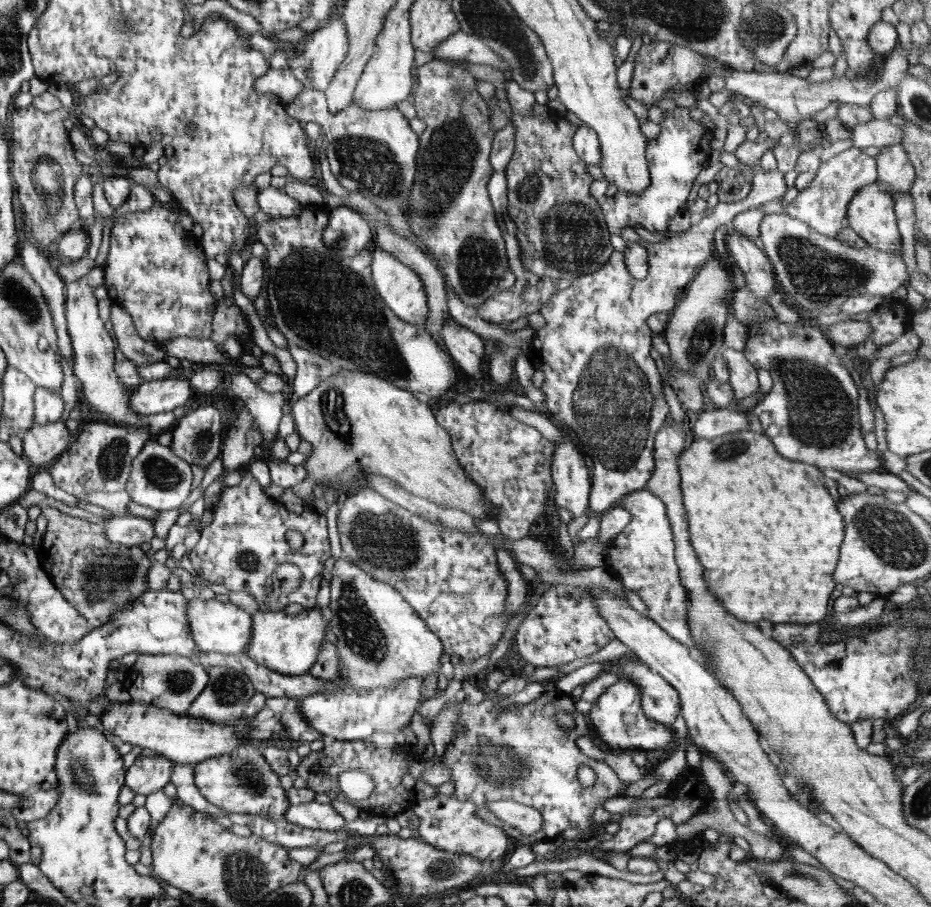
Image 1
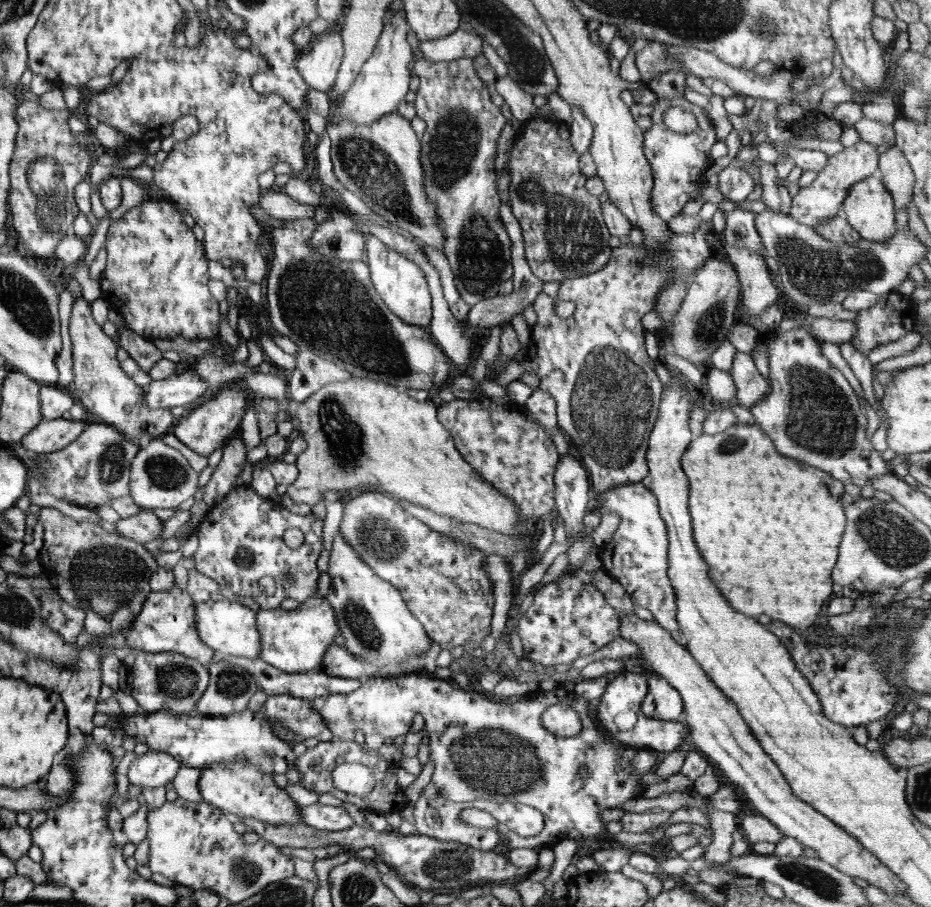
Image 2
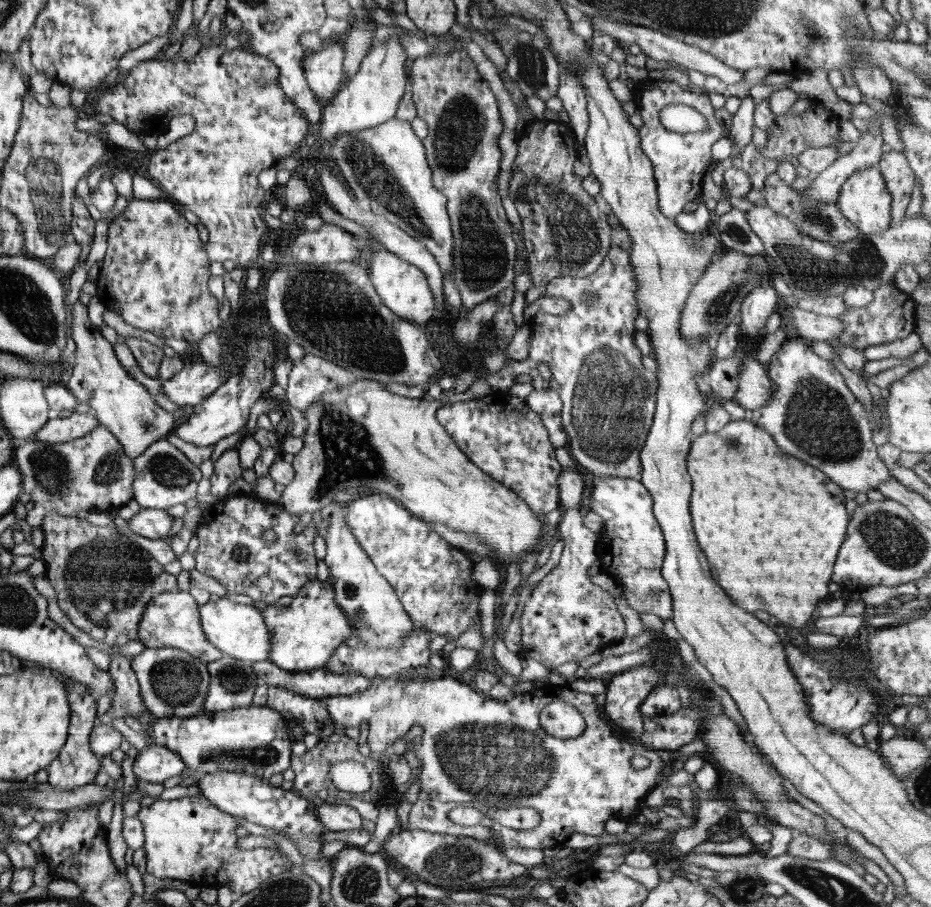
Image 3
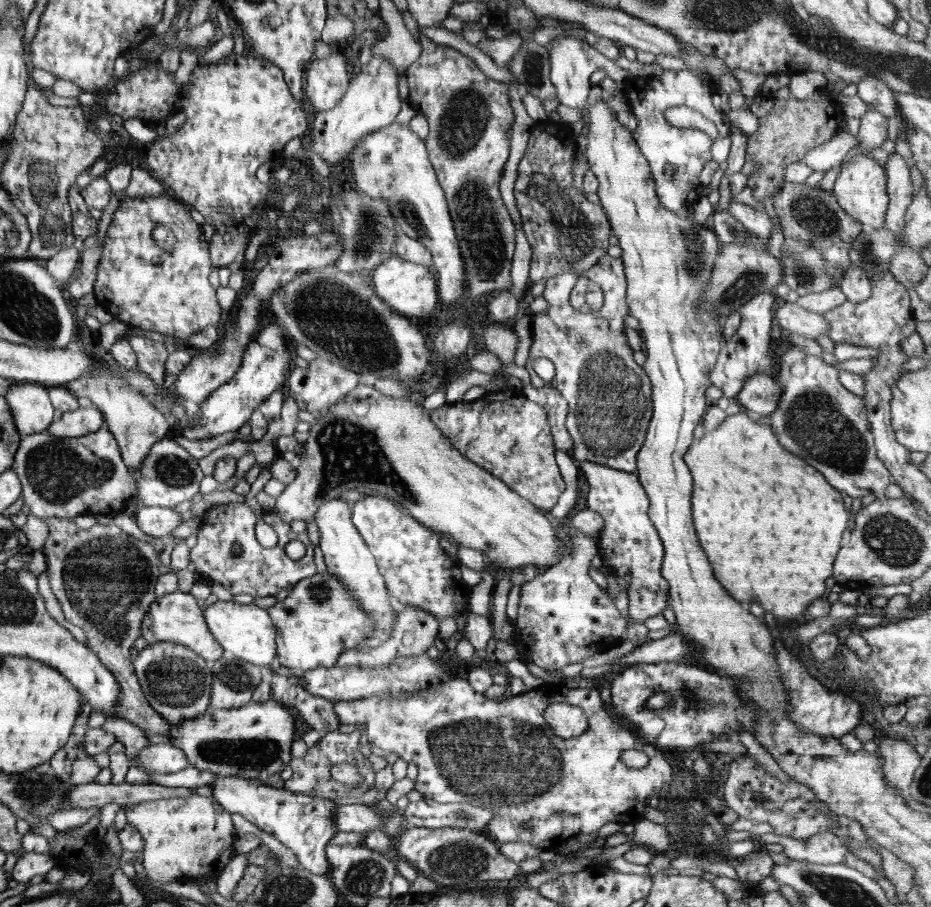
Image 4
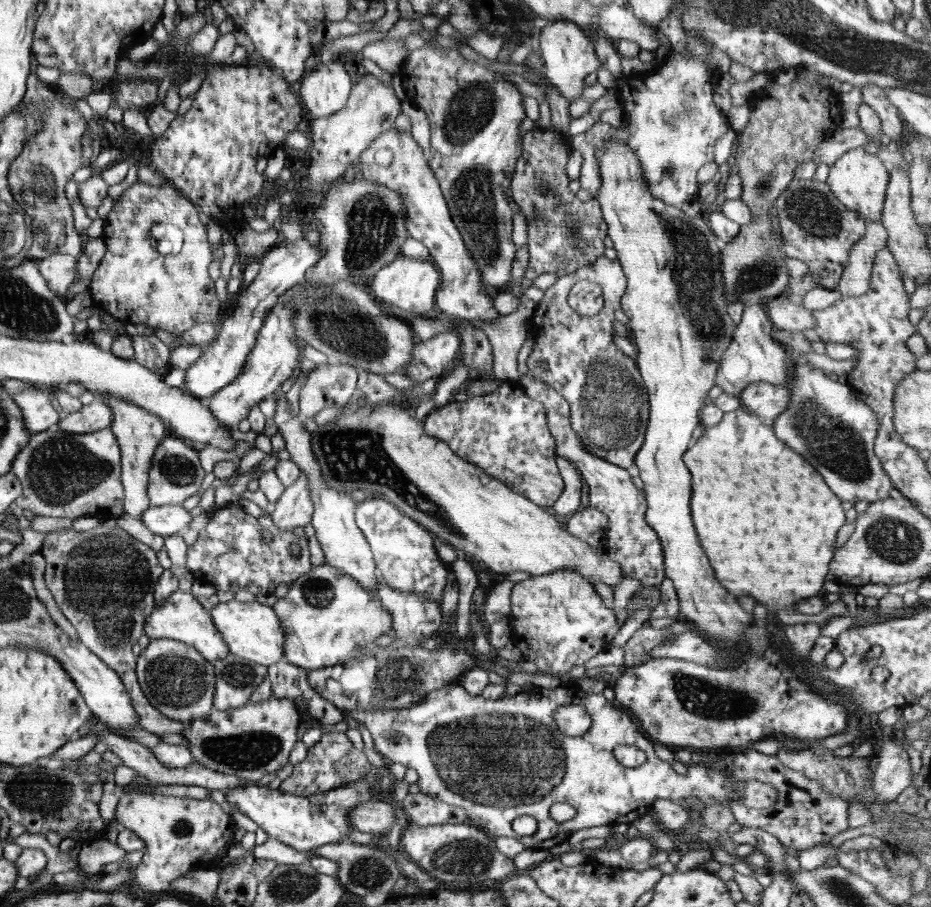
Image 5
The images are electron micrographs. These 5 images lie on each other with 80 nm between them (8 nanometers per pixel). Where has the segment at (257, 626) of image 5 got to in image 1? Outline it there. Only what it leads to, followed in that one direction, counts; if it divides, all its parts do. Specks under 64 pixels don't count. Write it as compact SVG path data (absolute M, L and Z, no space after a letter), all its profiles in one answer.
M198 596L187 601L186 618L197 647L204 652L220 652L222 654L238 654L247 652L252 636L252 616L229 600L227 603L217 599L200 599Z

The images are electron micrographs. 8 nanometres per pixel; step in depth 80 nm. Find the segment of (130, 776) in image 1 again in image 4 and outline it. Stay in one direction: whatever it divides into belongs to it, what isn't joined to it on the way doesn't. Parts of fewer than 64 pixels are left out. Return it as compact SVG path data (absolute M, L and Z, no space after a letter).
M172 743L148 745L138 753L138 758L138 768L142 768L146 774L172 774L189 765L189 758L186 758L183 750Z

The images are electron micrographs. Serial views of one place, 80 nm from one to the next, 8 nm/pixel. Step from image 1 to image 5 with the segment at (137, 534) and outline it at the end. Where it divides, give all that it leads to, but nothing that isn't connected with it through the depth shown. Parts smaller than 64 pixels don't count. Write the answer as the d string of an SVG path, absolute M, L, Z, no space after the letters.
M151 505L142 513L141 520L146 528L164 538L186 530L192 515L182 505Z

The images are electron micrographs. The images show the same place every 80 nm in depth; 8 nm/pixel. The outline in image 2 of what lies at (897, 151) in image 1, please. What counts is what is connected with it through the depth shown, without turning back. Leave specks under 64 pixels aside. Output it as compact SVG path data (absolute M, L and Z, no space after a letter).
M892 146L886 152L880 153L877 173L892 195L895 212L912 202L915 174L902 151Z

